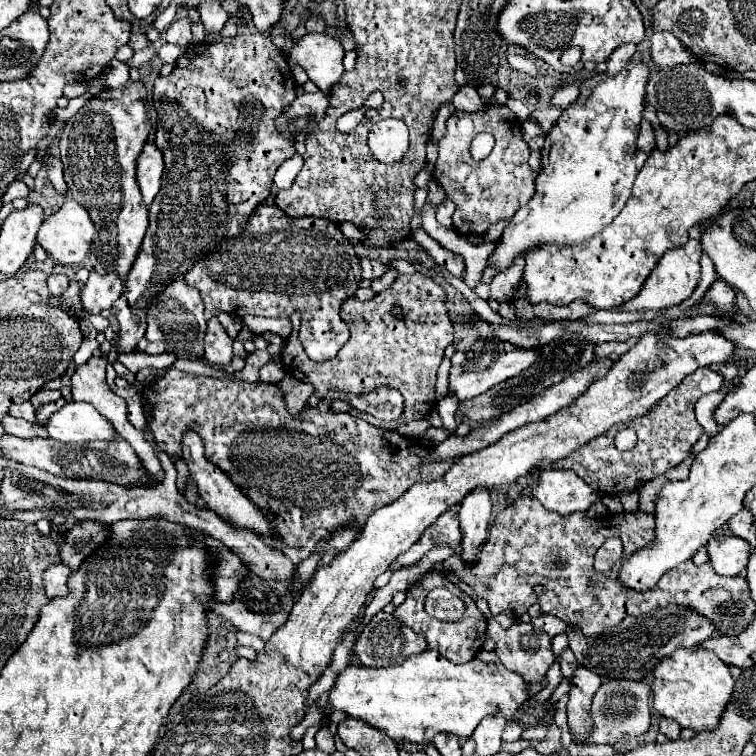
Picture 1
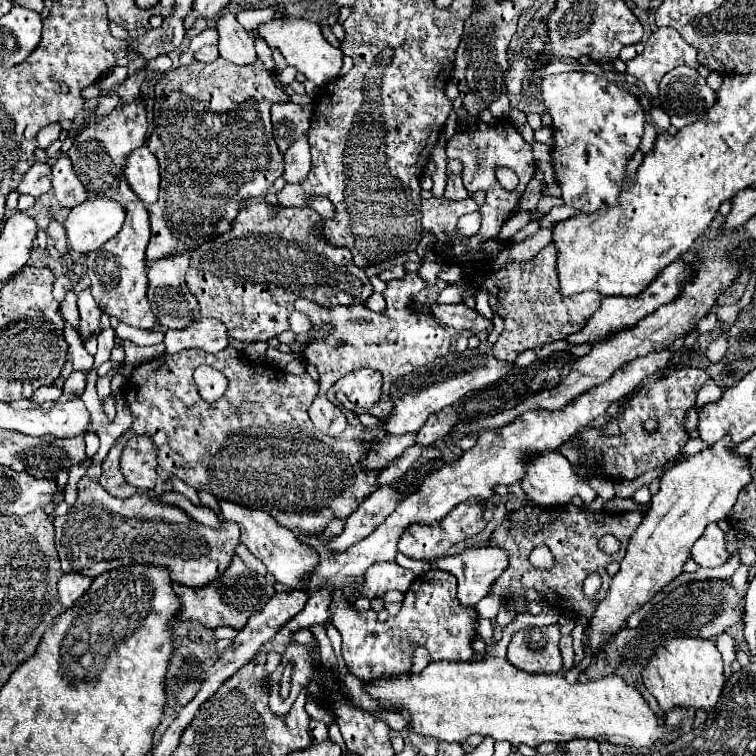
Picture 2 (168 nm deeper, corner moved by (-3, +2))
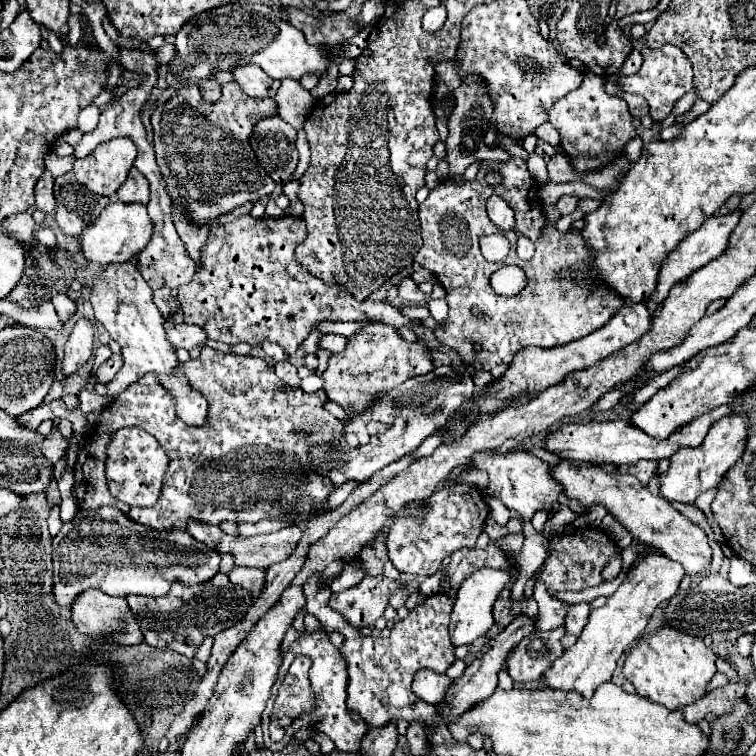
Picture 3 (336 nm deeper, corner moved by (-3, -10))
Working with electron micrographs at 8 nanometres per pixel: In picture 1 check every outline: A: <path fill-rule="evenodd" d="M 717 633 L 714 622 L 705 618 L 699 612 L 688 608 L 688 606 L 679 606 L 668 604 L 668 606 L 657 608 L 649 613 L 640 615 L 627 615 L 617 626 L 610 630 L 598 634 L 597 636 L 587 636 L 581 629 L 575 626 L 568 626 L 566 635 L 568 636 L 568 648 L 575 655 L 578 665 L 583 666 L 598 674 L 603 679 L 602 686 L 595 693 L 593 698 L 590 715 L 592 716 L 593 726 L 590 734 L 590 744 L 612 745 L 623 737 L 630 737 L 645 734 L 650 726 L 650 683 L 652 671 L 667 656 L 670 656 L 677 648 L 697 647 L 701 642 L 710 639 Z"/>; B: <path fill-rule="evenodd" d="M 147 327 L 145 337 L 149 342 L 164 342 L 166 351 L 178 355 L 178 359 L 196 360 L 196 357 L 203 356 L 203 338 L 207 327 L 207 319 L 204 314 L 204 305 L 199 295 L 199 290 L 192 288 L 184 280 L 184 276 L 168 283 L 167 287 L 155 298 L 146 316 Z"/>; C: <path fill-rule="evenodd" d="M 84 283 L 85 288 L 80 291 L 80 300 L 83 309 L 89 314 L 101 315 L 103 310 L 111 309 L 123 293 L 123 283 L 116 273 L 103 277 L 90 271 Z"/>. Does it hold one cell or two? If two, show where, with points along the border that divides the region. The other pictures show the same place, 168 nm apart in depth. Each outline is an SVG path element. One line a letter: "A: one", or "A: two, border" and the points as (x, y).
A: two, border (605, 680), (608, 678), (624, 678), (646, 681)
B: one
C: one

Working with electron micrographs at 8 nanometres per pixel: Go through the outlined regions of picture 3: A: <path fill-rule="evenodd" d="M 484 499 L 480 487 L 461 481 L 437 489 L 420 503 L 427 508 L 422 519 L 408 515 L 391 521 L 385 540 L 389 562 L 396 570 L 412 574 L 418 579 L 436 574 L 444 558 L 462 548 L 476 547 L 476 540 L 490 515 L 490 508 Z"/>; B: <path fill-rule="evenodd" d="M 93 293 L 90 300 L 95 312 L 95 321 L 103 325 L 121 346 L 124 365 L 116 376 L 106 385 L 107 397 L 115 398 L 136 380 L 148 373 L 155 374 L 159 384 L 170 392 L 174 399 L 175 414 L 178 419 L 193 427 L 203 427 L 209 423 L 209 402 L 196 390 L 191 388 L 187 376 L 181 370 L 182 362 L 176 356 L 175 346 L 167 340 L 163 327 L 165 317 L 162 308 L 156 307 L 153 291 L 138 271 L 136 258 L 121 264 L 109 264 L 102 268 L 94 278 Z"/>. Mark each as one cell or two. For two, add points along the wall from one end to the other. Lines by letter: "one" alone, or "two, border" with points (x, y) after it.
A: one
B: one

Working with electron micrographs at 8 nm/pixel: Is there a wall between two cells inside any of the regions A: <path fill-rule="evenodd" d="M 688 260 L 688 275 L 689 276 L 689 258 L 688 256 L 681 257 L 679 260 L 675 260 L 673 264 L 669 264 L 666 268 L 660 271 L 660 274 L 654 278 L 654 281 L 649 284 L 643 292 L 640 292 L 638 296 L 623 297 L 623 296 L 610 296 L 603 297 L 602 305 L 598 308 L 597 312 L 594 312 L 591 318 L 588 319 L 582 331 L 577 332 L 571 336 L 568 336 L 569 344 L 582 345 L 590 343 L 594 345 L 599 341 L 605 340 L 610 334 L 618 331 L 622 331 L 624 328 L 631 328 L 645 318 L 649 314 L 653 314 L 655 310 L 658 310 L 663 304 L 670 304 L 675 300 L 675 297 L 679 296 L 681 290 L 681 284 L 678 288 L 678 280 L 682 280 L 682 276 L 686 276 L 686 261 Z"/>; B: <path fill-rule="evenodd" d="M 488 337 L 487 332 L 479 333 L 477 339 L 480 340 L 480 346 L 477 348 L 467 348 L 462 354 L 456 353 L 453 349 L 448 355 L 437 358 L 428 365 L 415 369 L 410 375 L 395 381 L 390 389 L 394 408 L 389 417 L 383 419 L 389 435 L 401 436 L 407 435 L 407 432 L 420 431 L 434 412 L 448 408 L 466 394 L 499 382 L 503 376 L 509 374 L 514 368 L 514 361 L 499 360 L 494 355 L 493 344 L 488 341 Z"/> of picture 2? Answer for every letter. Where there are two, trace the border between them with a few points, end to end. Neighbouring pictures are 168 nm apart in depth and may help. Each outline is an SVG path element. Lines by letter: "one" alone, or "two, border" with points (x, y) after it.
A: one
B: one

